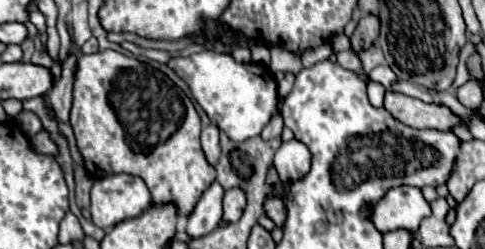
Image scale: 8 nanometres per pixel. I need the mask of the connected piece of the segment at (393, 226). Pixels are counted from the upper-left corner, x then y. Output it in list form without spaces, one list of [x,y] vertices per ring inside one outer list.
[[[399,186],[391,188],[387,196],[371,210],[371,218],[379,232],[391,232],[399,228],[417,230],[419,222],[431,214],[429,202],[419,188]]]

